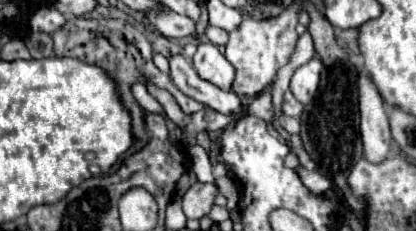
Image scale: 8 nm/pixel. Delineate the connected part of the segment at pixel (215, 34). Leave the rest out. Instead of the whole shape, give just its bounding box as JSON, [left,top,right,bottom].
[206,25,228,45]

